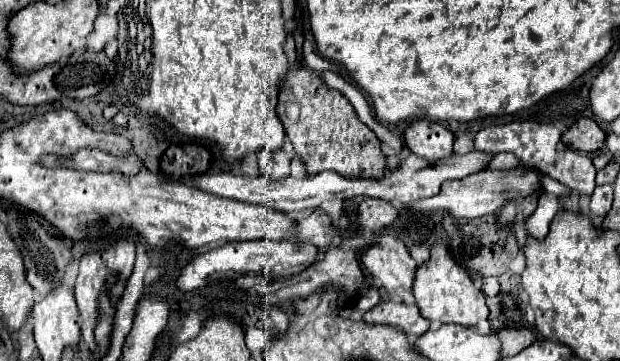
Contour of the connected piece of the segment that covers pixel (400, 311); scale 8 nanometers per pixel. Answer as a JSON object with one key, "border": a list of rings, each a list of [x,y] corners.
{"border":[[[382,301],[370,311],[364,313],[366,323],[386,323],[400,327],[410,337],[420,337],[428,331],[430,321],[420,315],[420,309],[416,305],[406,305],[400,301]]]}

